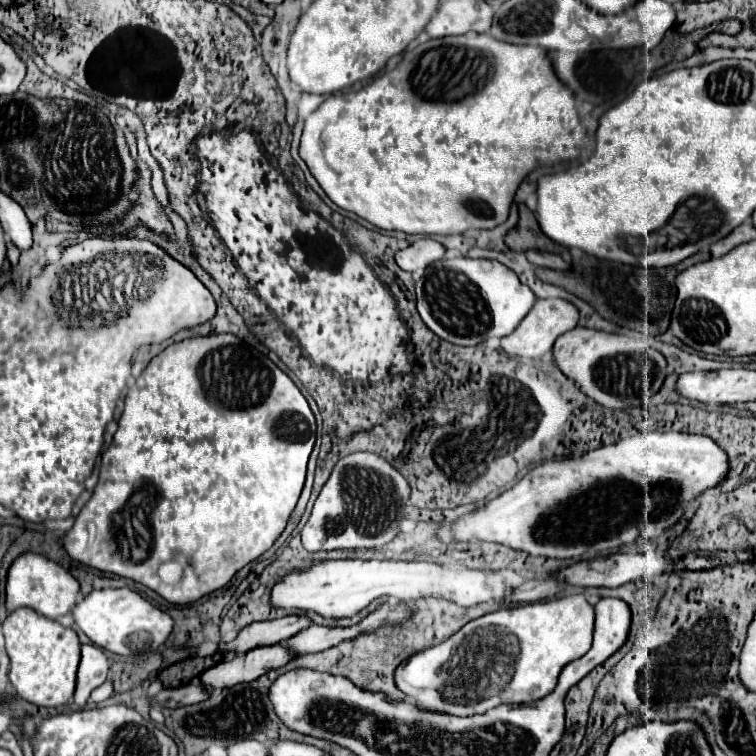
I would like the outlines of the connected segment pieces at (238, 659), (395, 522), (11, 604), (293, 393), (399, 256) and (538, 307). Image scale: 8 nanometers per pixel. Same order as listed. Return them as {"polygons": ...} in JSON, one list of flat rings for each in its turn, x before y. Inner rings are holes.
{"polygons":[[[281,643,275,647,259,647,259,649,251,649,243,655,233,655,227,661,225,659,219,661,217,665,203,671,199,681,201,681,203,689,207,689,207,691,227,689,237,683,255,681,255,677,261,677,269,669,285,665,291,659,293,659,293,655,289,655]],[[369,451,351,453,351,455,347,455,335,463,331,477,323,485,323,489,321,489,321,493,313,505,313,513,301,531,303,547,307,551,363,549,363,547,365,549,377,549,377,547,383,547,401,533,399,521,405,515,405,503,407,503,409,495,411,495,411,487,409,487,407,479,387,459,379,457,377,453,369,453]],[[25,553,17,557,9,569,7,575,7,611,15,611,19,607,31,607,37,613,57,619,61,615,67,615,79,601,81,597,81,587,79,581,65,571,61,565,55,561,41,557,37,553]],[[229,333,227,335,191,337,191,339,169,345,165,351,161,351,157,357,153,357,151,363,147,365,147,369,137,377,133,387,129,387,129,391,125,395,125,409,119,417,117,425,119,427,117,427,117,433,113,435,113,443,101,455,99,483,95,485,91,499,85,503,81,513,75,517,73,527,63,535,61,543,71,559,75,559,83,565,89,565,93,569,143,583,149,589,157,591,161,597,165,597,169,603,177,603,177,605,193,603,193,601,209,595,211,591,225,587,241,567,255,561,261,553,265,553,275,543,275,539,283,533,291,511,297,505,297,499,299,499,303,483,305,483,307,459,313,451,313,443,315,443,315,417,309,409,307,399,297,389,297,385,267,355,263,355,261,351,257,351,255,347,245,343,243,339,229,335],[167,561,175,561,183,569,179,581,175,581,175,583,165,583,159,577,159,567]],[[425,237,425,239,415,241,413,245,397,251,395,261,403,271,415,273,415,271,423,271,433,261,443,259,443,255,445,255,445,247,441,243]],[[537,299,533,309,527,313,527,317,523,317,523,321,517,325,517,329,501,339,501,347,511,357,513,355,527,357,527,359,541,357,543,353,553,349,553,343,561,333,567,333,573,327,577,327,577,321,579,321,579,311,573,303,569,303,565,299]]]}

